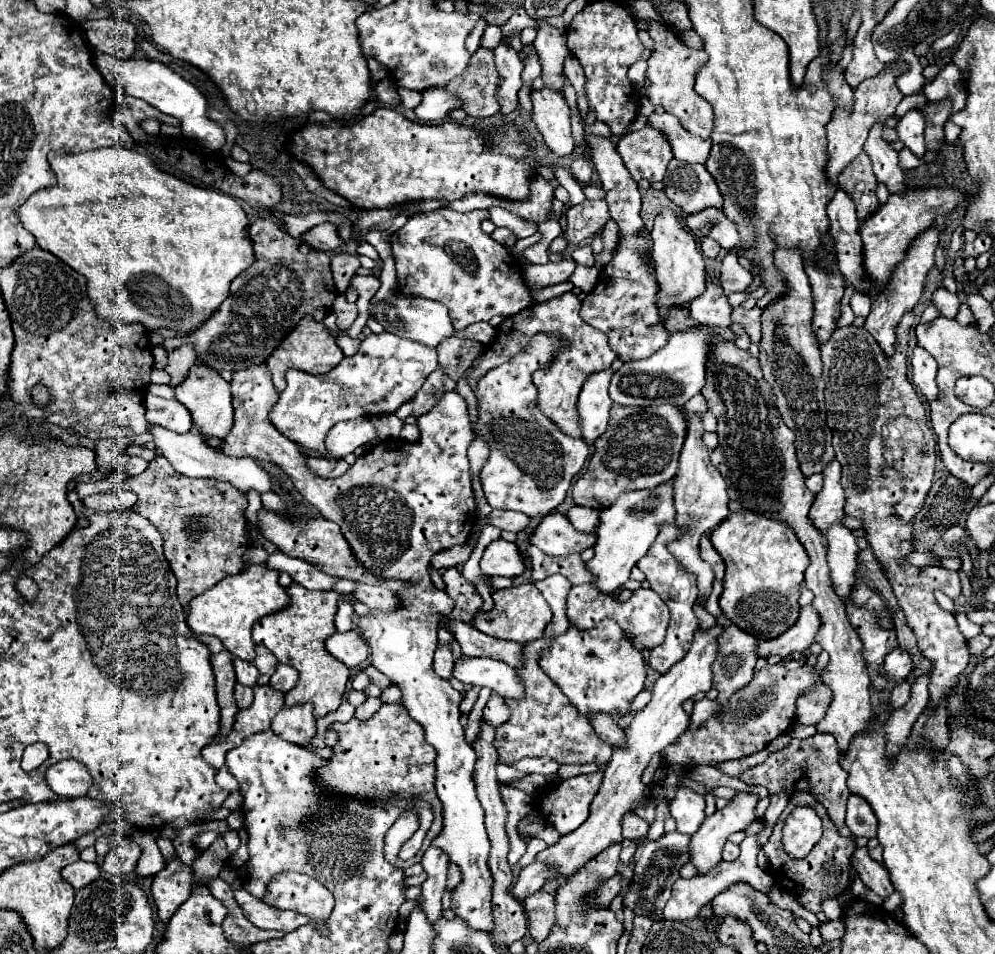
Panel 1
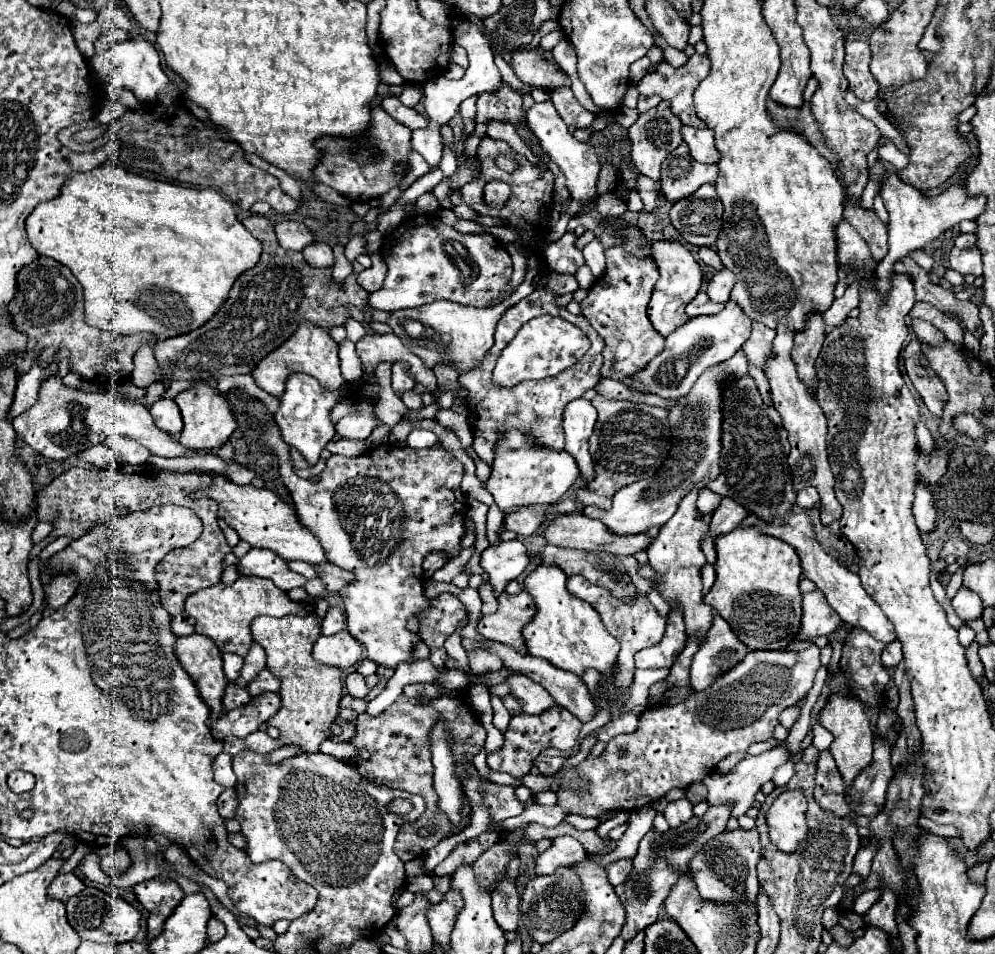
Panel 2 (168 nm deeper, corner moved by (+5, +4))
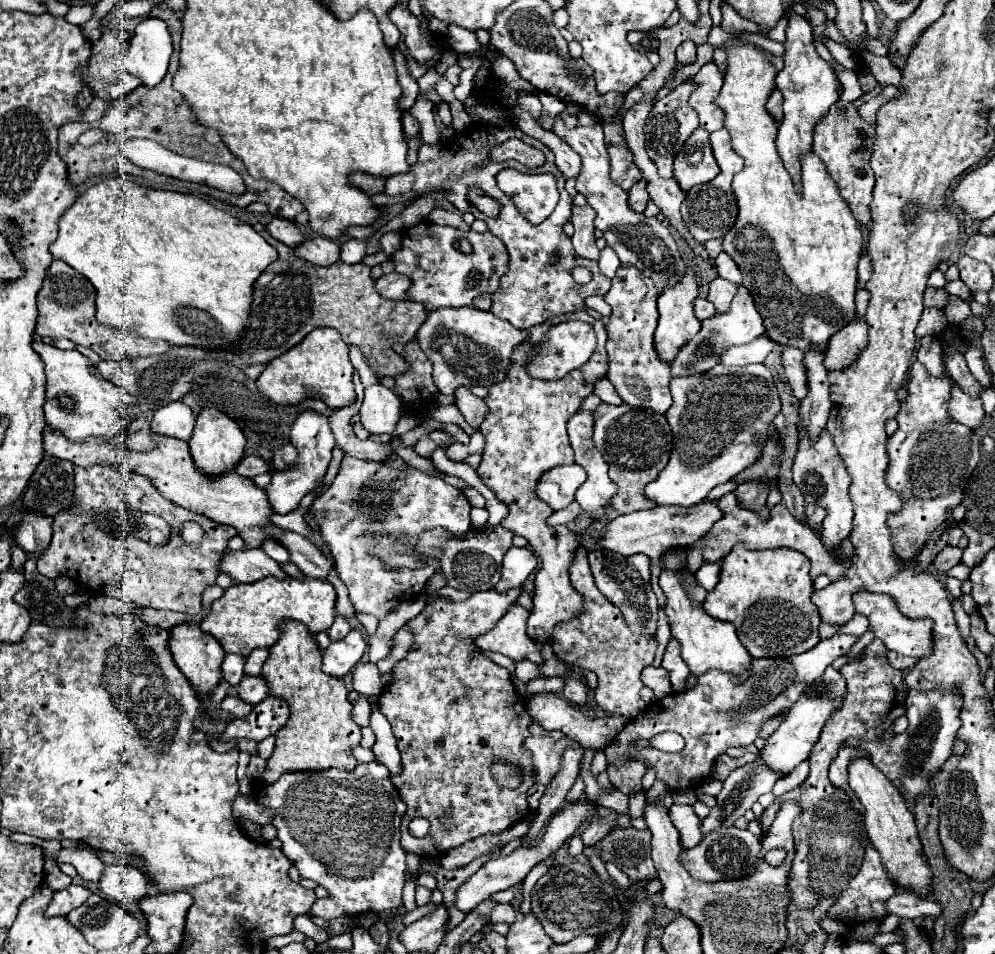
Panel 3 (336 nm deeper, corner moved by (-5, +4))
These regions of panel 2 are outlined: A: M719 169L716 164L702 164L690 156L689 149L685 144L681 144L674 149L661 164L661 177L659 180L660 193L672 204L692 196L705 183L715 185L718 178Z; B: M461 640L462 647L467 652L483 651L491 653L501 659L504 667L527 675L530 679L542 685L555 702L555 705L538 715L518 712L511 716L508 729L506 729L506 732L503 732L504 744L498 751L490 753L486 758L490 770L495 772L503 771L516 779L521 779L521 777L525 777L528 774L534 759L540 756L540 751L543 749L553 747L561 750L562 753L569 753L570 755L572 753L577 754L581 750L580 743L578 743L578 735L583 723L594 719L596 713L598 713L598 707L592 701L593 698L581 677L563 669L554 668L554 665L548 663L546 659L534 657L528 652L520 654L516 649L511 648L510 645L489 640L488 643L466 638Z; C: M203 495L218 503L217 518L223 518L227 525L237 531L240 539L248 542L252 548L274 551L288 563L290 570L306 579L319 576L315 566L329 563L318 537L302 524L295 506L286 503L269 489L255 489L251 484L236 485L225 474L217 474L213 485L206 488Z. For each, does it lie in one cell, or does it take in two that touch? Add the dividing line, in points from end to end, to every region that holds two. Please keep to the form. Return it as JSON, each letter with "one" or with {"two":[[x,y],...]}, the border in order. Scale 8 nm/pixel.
{"A":"one","B":{"two":[[555,704],[567,708],[582,723]]},"C":{"two":[[286,561],[304,560],[314,566]]}}

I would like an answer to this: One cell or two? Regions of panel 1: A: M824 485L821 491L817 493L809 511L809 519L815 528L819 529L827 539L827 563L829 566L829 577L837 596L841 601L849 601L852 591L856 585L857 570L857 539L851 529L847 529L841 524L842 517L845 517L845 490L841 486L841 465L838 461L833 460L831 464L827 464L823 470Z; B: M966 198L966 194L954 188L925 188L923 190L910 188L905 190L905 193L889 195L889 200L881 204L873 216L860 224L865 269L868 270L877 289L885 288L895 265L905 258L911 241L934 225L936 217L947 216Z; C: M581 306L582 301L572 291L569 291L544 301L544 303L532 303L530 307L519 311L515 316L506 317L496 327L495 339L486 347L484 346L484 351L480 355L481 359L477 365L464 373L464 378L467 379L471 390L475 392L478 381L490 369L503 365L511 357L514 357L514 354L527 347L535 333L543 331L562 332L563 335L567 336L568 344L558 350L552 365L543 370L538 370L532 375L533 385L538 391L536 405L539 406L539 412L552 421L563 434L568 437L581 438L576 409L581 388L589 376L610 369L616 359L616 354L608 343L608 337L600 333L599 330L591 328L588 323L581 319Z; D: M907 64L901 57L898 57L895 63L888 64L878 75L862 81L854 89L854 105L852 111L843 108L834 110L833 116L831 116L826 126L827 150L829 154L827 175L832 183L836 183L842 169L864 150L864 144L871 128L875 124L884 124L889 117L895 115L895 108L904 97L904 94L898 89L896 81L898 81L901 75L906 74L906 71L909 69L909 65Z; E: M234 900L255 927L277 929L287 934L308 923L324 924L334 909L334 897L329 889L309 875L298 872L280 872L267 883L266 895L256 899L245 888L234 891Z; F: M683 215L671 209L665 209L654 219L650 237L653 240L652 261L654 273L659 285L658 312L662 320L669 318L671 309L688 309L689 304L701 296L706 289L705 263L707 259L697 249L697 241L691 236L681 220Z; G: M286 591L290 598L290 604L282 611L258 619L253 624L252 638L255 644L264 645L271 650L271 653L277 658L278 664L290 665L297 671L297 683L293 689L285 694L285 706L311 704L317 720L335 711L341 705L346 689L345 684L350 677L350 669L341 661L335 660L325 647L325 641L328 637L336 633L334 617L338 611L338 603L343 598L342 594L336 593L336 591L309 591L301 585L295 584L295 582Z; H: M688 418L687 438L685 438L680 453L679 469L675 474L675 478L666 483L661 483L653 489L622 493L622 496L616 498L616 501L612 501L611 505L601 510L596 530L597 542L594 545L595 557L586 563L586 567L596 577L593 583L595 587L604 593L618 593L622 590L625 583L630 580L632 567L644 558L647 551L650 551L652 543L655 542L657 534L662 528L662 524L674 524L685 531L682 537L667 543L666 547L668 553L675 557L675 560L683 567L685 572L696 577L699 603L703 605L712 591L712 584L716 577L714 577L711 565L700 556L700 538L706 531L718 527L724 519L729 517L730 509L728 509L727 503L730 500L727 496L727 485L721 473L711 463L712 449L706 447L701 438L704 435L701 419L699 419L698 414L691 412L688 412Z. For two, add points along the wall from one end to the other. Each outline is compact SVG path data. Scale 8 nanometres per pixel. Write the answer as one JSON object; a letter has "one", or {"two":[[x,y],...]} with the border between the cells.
{"A":"one","B":"one","C":"one","D":"one","E":{"two":[[262,899],[274,908],[296,911],[309,922]]},"F":"one","G":"one","H":{"two":[[673,479],[673,502],[674,524]]}}

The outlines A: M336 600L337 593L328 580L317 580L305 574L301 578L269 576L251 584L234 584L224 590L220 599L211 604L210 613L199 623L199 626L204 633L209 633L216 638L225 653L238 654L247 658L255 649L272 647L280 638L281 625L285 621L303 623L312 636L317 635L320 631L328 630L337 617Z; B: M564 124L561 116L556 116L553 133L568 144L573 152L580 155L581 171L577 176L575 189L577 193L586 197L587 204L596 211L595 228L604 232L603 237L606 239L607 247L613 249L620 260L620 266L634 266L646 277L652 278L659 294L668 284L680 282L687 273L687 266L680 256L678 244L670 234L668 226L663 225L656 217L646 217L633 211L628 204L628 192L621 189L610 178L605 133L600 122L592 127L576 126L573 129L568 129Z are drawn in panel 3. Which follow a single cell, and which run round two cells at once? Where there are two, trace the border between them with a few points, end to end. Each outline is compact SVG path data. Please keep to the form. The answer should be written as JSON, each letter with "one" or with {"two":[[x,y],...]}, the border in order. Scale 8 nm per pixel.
{"A":"one","B":"one"}

